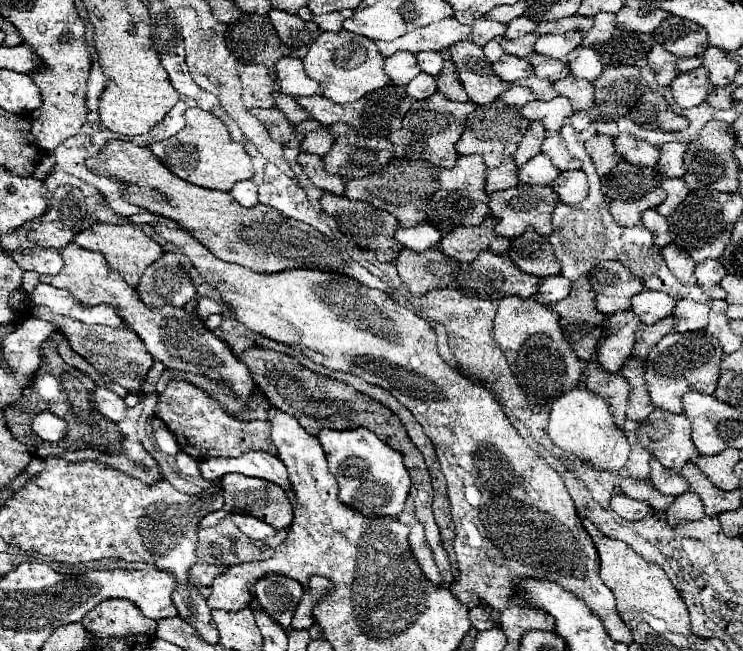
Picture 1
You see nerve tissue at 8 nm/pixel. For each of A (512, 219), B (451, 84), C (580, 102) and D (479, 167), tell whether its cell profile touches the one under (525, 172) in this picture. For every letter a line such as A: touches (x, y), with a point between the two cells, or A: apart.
A: touches (534, 184)
B: apart
C: apart
D: apart

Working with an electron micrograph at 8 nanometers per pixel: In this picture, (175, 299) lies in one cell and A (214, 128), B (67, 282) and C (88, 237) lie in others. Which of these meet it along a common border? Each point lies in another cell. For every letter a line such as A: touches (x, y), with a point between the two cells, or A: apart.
A: apart
B: touches (160, 307)
C: touches (147, 267)

